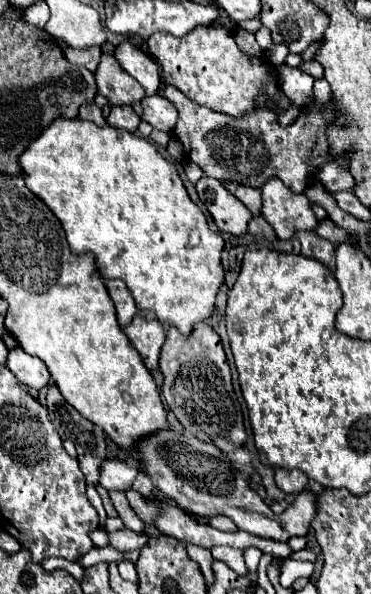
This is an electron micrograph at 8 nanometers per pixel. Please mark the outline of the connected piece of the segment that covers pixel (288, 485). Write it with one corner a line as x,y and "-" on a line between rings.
275,468
275,484
287,494
299,494
301,490
305,490
307,482
309,482
309,478
305,474
301,474
299,470

